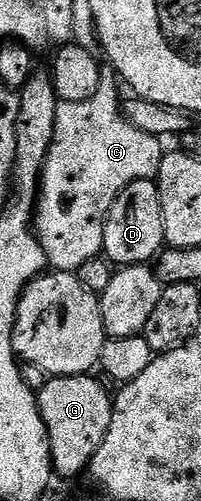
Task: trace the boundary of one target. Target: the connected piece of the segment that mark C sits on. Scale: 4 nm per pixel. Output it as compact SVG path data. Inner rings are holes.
M111 80L104 81L103 85L99 87L97 96L93 96L84 102L65 102L60 101L57 110L57 121L54 124L53 144L50 145L50 150L46 156L46 163L43 165L43 172L40 178L39 200L36 205L36 218L34 220L35 231L39 237L39 242L45 248L48 265L58 273L76 273L85 260L90 258L98 258L103 254L103 233L107 227L107 217L111 214L113 204L119 198L119 194L130 184L142 178L151 180L158 175L161 164L163 163L163 156L165 153L164 143L158 138L154 138L151 134L147 134L141 128L134 126L127 117L125 117L121 110L121 98L119 102L119 90L111 83Z

